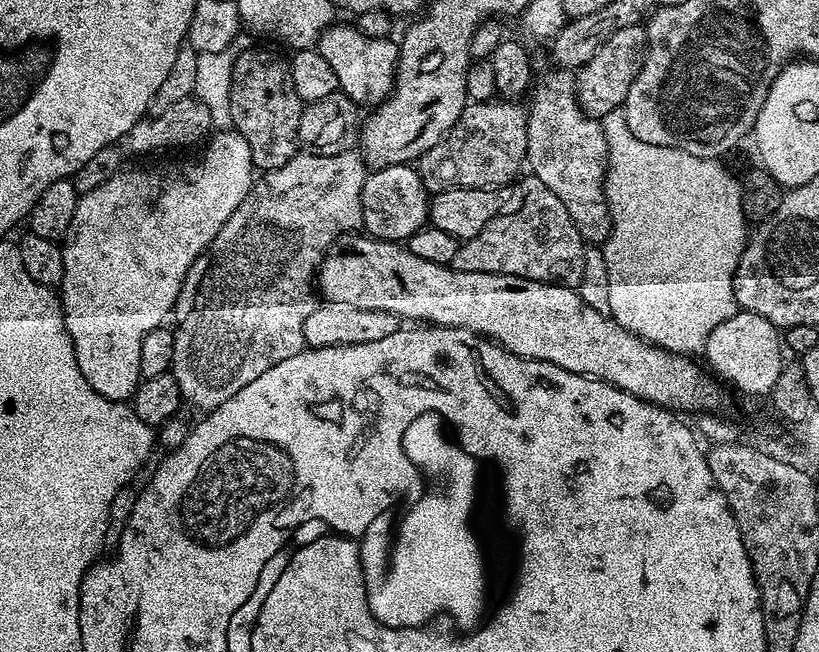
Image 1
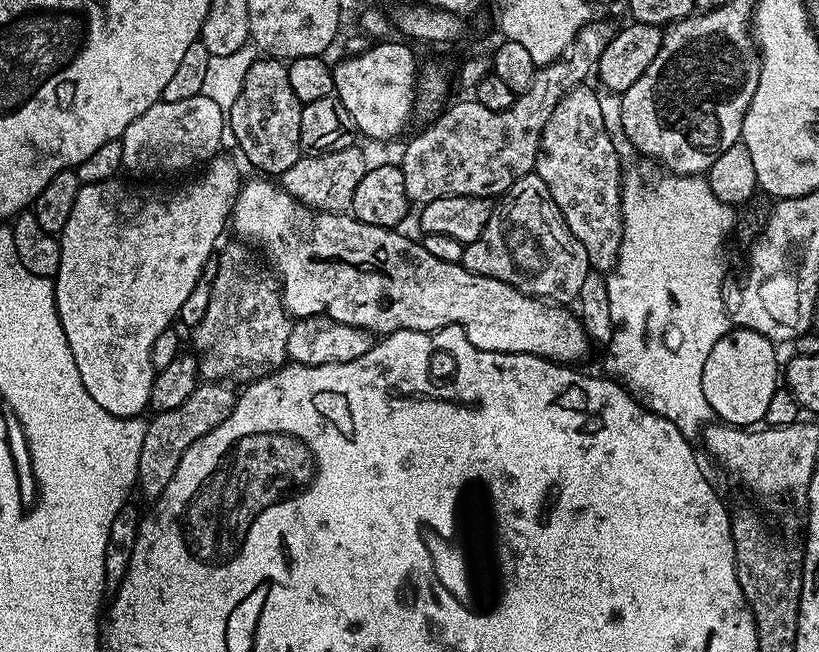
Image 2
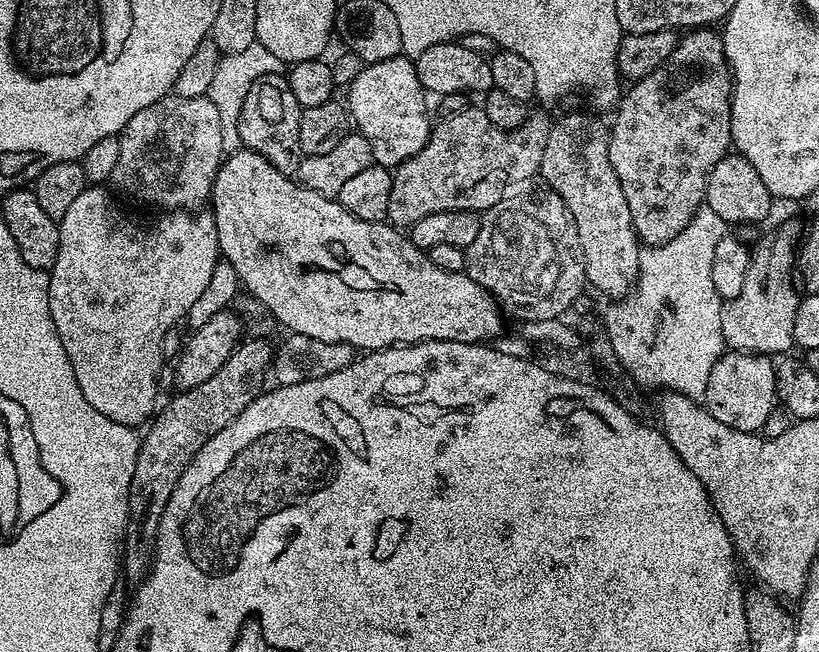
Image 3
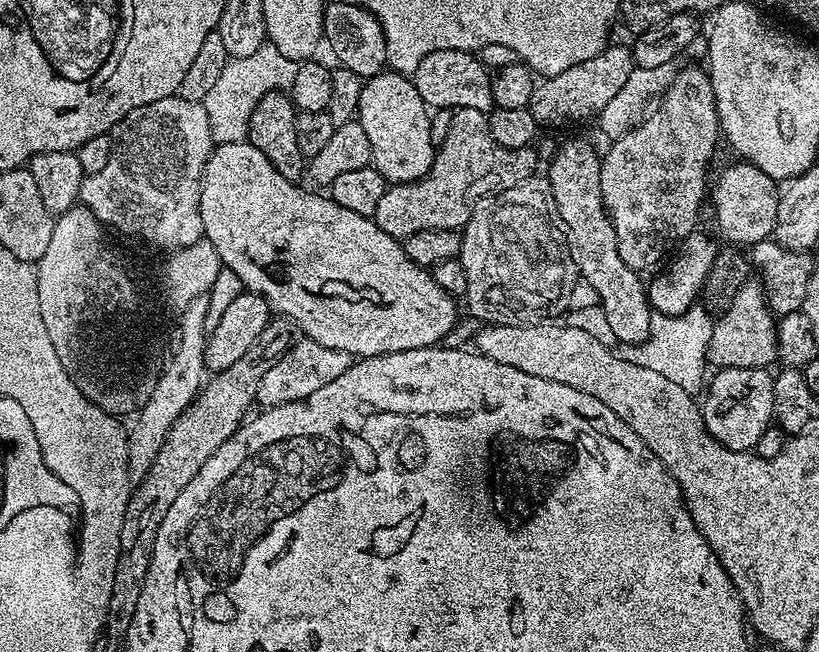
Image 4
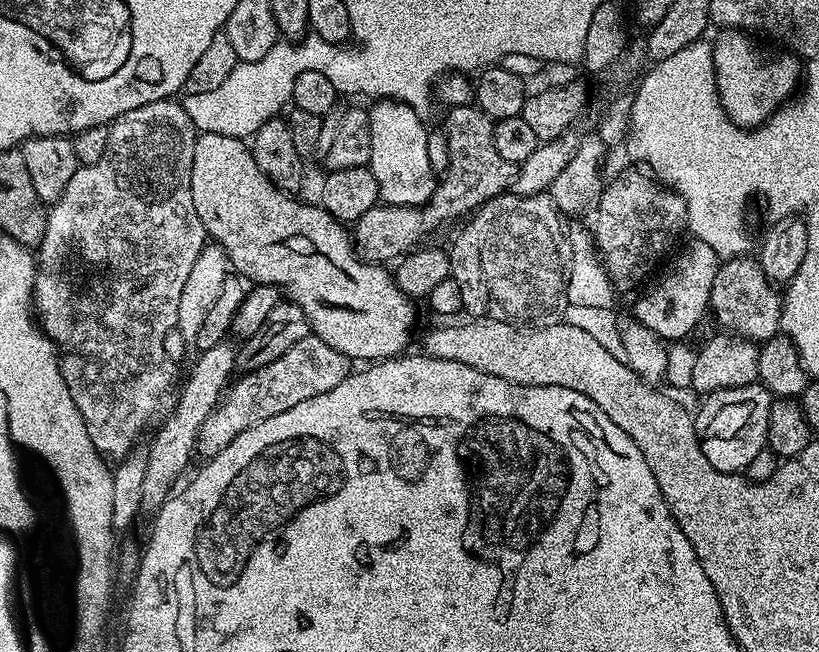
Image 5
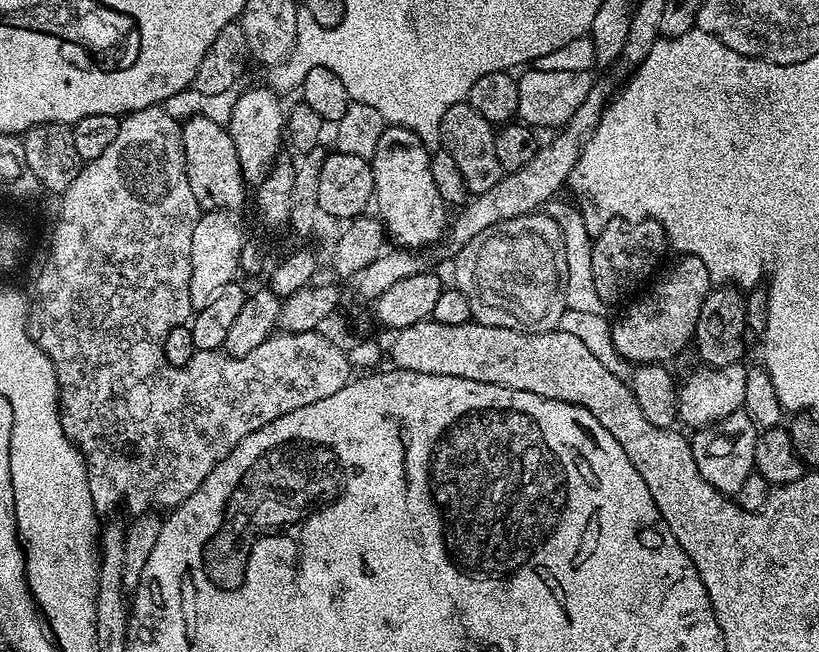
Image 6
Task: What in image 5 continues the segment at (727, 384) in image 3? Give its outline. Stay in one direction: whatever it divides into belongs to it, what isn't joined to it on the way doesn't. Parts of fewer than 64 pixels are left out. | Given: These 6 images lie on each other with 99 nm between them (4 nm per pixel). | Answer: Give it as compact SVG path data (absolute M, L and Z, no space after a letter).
M747 384L746 386L734 386L723 388L717 392L707 393L700 404L700 413L695 413L696 436L700 439L702 454L706 454L706 462L714 466L719 472L730 472L733 474L743 473L753 458L758 455L768 443L768 419L772 409L774 397L763 384Z

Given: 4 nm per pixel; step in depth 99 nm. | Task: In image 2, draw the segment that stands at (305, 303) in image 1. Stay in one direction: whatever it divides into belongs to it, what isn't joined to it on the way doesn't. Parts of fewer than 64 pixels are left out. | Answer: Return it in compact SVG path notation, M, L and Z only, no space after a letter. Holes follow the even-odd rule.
M353 146L346 150L334 150L321 156L301 155L290 170L286 170L282 177L282 187L295 196L301 204L316 212L347 213L352 206L354 190L358 188L358 182L367 174L370 161L364 157L360 146ZM235 243L224 253L219 253L220 265L216 268L216 277L210 280L212 290L210 302L206 306L206 318L202 318L199 326L190 332L192 344L196 347L194 355L200 365L200 376L208 382L251 382L283 368L288 360L288 343L294 320L284 309L277 277L267 267L259 268L243 243Z

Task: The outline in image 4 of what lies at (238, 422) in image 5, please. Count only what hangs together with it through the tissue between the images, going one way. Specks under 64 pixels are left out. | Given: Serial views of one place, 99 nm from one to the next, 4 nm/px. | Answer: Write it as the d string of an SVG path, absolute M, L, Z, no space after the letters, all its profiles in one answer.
M307 338L297 339L292 347L282 354L282 358L278 358L278 362L274 362L270 370L266 370L262 382L258 382L256 404L261 409L266 409L305 400L310 394L314 394L314 390L322 390L322 386L334 382L334 378L346 374L346 370L350 370L352 363L354 357L348 352L322 346Z

